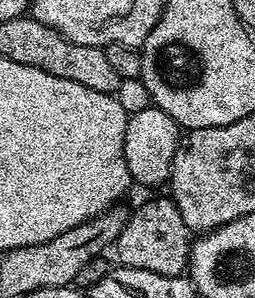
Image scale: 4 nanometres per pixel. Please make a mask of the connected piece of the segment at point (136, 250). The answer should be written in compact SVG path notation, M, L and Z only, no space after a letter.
M171 198L148 199L137 211L128 216L122 233L116 238L114 252L121 264L134 269L146 269L166 277L180 277L188 266L190 250L190 232L182 213L178 213Z

